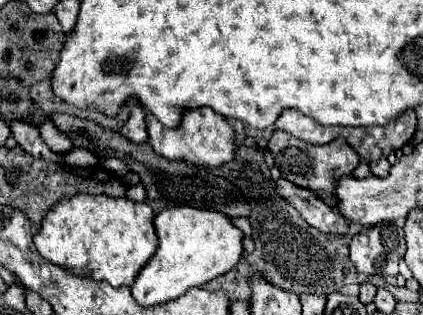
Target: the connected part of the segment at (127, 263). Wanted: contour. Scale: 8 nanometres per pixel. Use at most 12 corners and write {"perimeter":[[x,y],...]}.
{"perimeter":[[80,193],[34,245],[74,275],[130,287],[158,247],[146,203]]}

